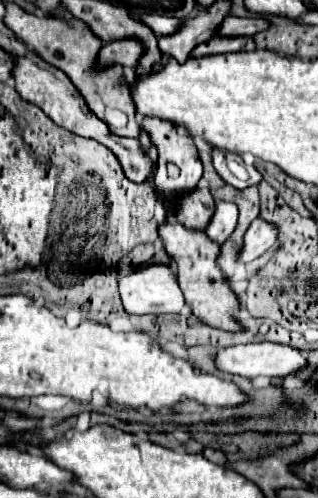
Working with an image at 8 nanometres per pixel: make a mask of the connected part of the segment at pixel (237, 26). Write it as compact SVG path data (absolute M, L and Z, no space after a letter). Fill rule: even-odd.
M227 16L225 22L221 22L221 26L217 28L217 34L225 34L225 36L253 36L261 30L265 30L269 24L261 18L235 18L235 16Z

